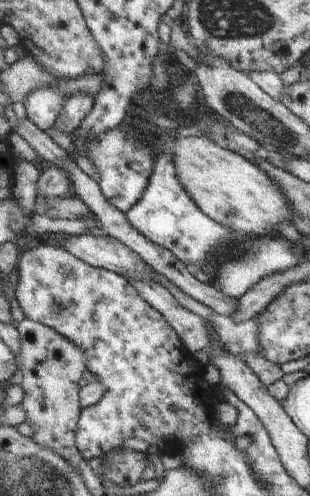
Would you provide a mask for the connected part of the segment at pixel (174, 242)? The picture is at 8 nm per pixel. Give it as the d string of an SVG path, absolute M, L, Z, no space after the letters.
M166 150L158 154L158 160L155 161L154 169L148 178L147 188L139 201L128 209L126 218L128 218L128 224L140 236L144 236L152 244L162 246L185 265L202 266L208 256L218 256L220 253L229 251L232 244L238 240L236 236L244 236L212 222L194 206L192 199L180 186L178 177L174 174L172 156Z

